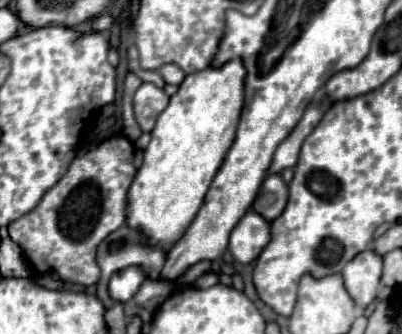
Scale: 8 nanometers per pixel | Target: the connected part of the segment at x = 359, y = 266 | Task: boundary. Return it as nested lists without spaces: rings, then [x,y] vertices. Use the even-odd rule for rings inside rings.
[[[365,250],[345,264],[343,282],[359,308],[367,308],[375,300],[381,286],[381,268],[381,256],[373,250]]]

